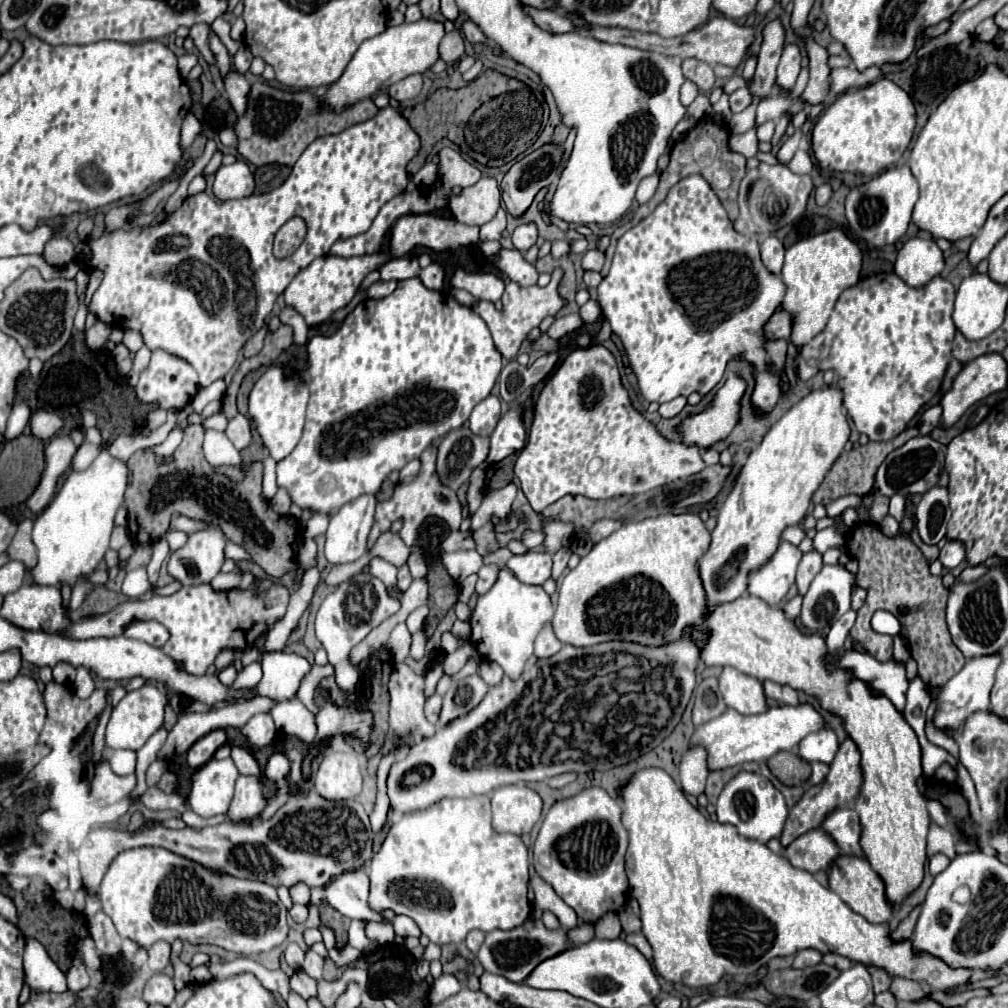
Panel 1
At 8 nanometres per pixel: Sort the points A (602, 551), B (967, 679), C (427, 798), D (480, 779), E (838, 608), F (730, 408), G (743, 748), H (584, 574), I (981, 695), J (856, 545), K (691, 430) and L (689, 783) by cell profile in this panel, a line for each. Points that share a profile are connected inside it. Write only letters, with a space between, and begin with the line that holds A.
A H
B I
C D
E
F K
G
J
L

